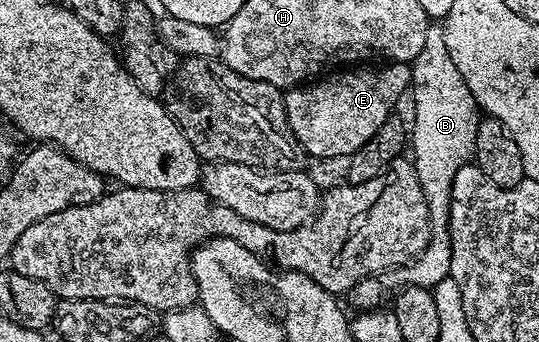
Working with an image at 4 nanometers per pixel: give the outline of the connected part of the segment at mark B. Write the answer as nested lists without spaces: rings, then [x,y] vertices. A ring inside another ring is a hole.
[[[430,23],[427,30],[427,38],[423,42],[423,50],[419,50],[417,57],[411,61],[413,69],[413,82],[411,85],[411,97],[413,96],[413,124],[411,120],[411,163],[419,174],[419,186],[423,186],[423,194],[429,203],[429,221],[433,236],[429,244],[415,260],[396,269],[398,285],[414,284],[432,289],[439,282],[449,279],[451,270],[451,242],[449,241],[449,207],[451,206],[451,182],[455,180],[455,174],[463,165],[473,160],[473,147],[475,146],[475,134],[482,117],[471,90],[467,90],[467,82],[463,82],[463,74],[455,66],[451,54],[447,51],[447,38],[444,27],[440,23]]]

